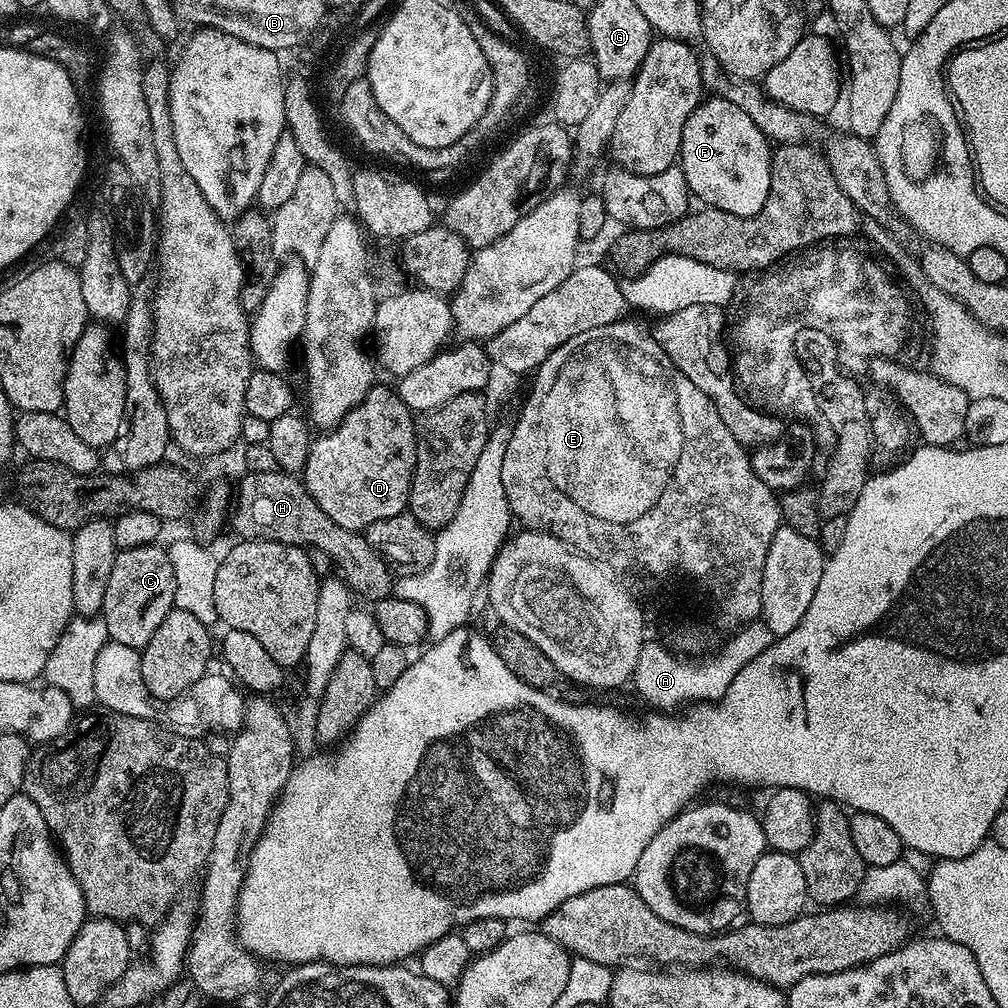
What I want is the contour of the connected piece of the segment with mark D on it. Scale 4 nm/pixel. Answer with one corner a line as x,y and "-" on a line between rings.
373,386
366,398
362,398
362,402
358,402
346,418
342,418
342,422
338,422
335,428
321,431
319,435
310,446
302,479
310,498
314,498
314,502
318,502
326,515
338,522
338,526
363,533
374,522
394,518
407,509
412,475
416,473
416,422
412,409
402,402
395,387

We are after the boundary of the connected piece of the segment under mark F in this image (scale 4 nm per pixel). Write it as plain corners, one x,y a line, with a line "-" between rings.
712,94
701,99
700,105
692,111
690,118
686,118
686,126
682,130
678,167
684,172
689,193
695,199
697,196
701,200
699,202
701,205
735,216
753,216
758,214
758,210
762,210
766,194
770,194
772,153
768,137
762,134
762,130
758,130
750,114
745,114
739,106
734,106
734,102
725,100
723,95

